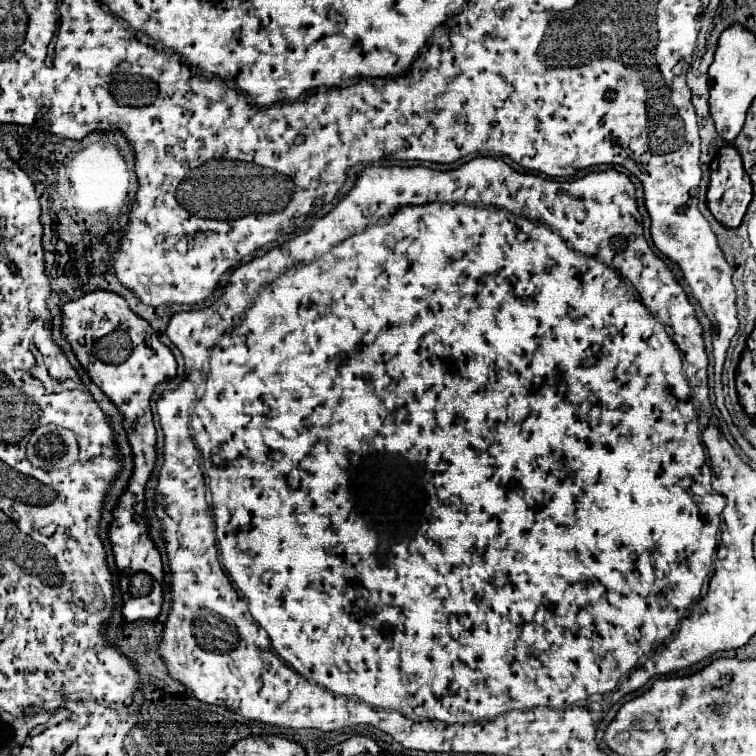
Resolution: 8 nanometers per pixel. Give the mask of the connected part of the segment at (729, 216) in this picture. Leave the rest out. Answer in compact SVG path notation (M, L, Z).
M725 145L717 153L717 169L711 171L709 187L707 187L707 205L709 211L717 217L717 221L725 227L737 227L751 203L751 181L743 169L741 153L733 145Z

